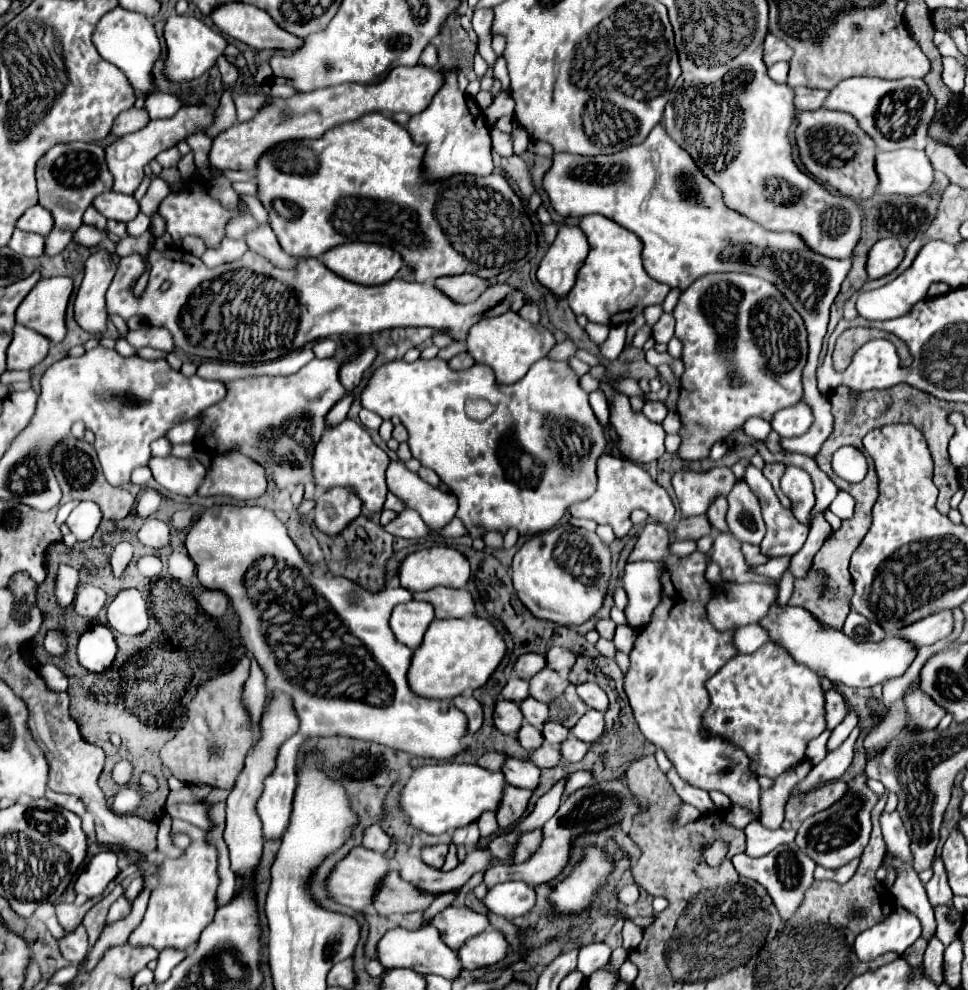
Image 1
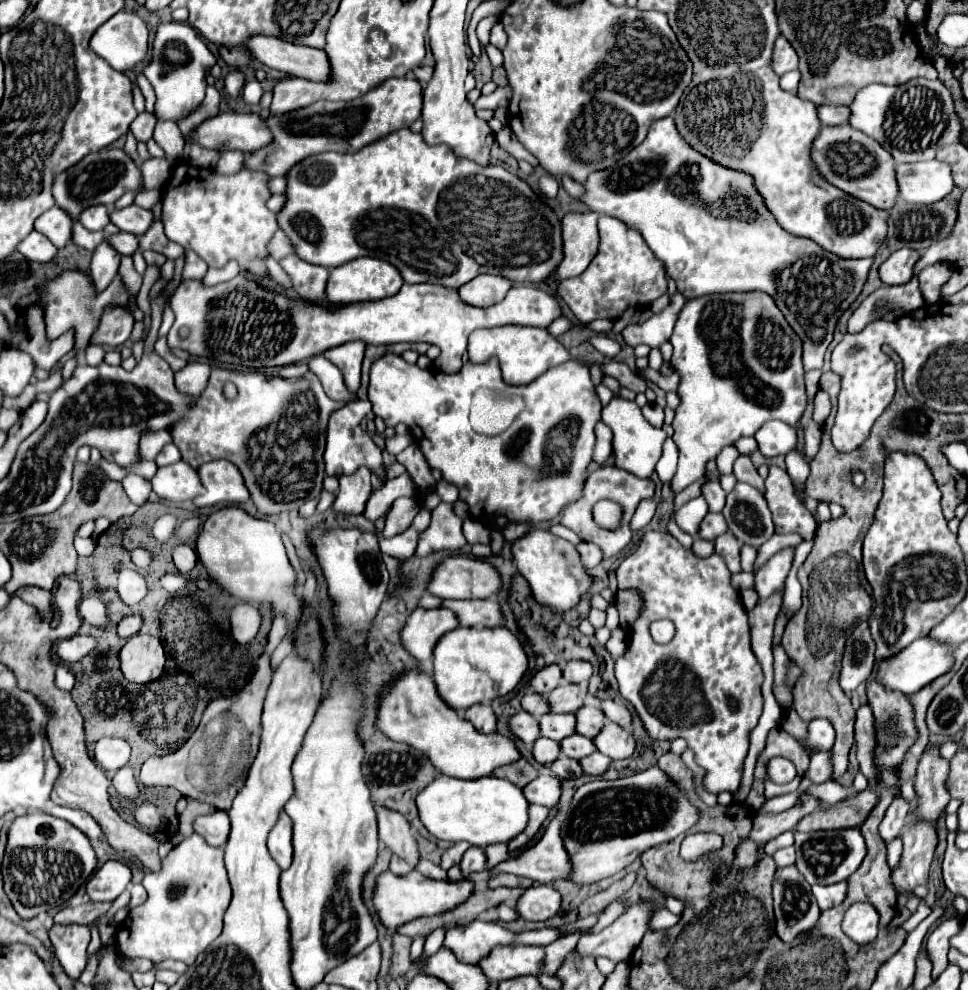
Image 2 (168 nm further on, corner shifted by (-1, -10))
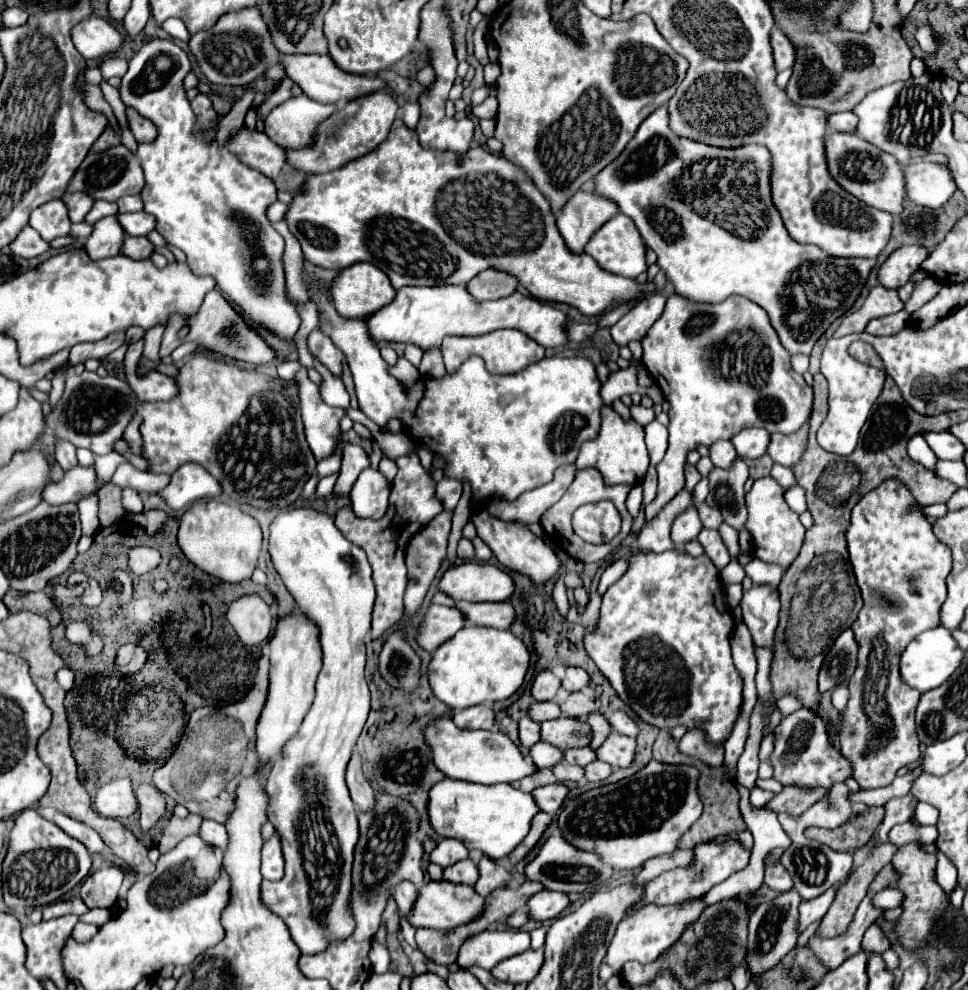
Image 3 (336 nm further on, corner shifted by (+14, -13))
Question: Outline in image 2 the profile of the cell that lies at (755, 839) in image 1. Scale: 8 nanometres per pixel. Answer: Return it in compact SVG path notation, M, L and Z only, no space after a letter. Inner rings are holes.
M788 846L788 848L778 848L778 850L774 852L774 862L776 862L778 866L788 866L788 864L794 864L794 860L796 860L796 850L794 850L794 846Z

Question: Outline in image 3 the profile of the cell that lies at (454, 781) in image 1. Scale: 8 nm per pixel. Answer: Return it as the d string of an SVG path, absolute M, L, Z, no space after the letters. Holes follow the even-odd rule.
M445 779L445 781L439 781L437 785L433 785L433 789L429 791L429 809L427 811L429 811L429 821L431 821L433 829L441 837L459 839L471 851L481 851L491 859L501 859L501 857L507 857L509 853L513 853L513 849L527 837L529 825L541 809L539 809L539 805L535 805L531 795L527 795L511 785L505 785L505 783L487 787L487 785L477 785L477 783L469 783L469 781Z

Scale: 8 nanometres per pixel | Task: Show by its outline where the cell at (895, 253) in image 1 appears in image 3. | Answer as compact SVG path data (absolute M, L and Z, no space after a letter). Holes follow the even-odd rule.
M909 245L897 249L879 269L879 283L889 289L903 287L915 271L921 269L921 261L929 257L931 249L921 249L919 245Z

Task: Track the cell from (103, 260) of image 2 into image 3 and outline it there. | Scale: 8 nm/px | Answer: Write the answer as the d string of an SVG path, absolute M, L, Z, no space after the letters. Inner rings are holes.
M117 215L105 217L95 223L91 237L85 241L85 249L91 259L105 259L121 253L121 245L125 239L125 229L117 221Z

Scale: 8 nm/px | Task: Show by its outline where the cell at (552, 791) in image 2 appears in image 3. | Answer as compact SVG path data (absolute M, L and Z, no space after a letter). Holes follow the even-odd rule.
M555 783L555 785L545 785L545 787L539 787L531 793L537 801L537 805L541 807L541 811L549 813L549 815L555 815L559 811L559 807L563 805L565 797L569 795L569 787L561 785L561 783Z

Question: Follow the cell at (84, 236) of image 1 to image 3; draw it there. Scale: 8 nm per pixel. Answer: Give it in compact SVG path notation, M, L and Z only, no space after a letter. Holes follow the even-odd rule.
M125 237L125 245L123 245L123 253L127 257L133 259L147 259L153 253L153 243L147 237Z

